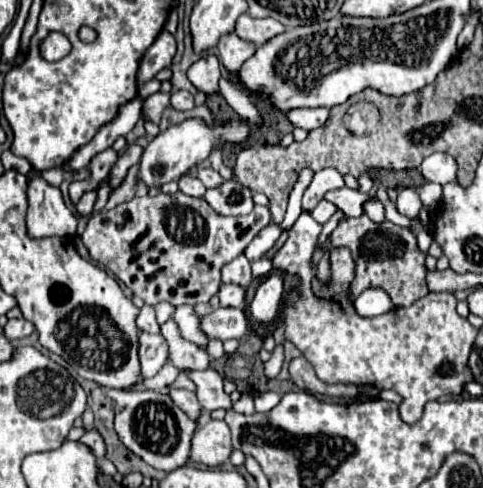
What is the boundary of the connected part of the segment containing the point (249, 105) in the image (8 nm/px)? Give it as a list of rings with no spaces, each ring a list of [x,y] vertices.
[[[225,78],[219,80],[220,93],[238,115],[252,125],[261,126],[263,118],[251,99]]]

